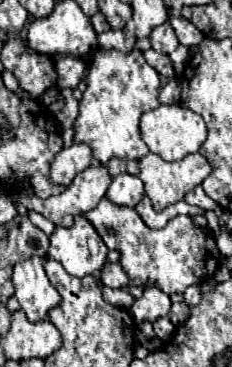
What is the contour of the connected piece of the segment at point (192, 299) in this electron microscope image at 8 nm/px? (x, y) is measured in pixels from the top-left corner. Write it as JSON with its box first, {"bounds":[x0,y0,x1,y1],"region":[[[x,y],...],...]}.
{"bounds":[184,285,202,307],"region":[[[190,285],[190,287],[184,291],[184,301],[186,301],[190,307],[198,305],[198,303],[200,303],[200,299],[202,299],[200,285]]]}

